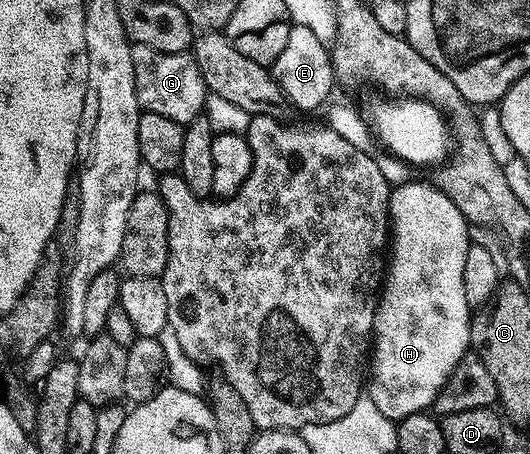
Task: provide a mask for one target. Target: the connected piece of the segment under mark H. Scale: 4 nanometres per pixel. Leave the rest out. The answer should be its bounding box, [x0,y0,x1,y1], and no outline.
[369,181,473,422]

